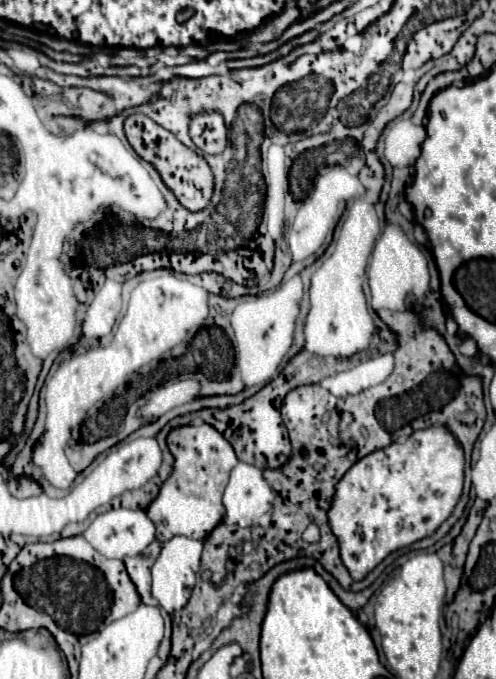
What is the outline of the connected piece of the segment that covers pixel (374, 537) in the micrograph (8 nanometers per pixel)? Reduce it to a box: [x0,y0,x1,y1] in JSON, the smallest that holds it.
[328,425,464,581]

